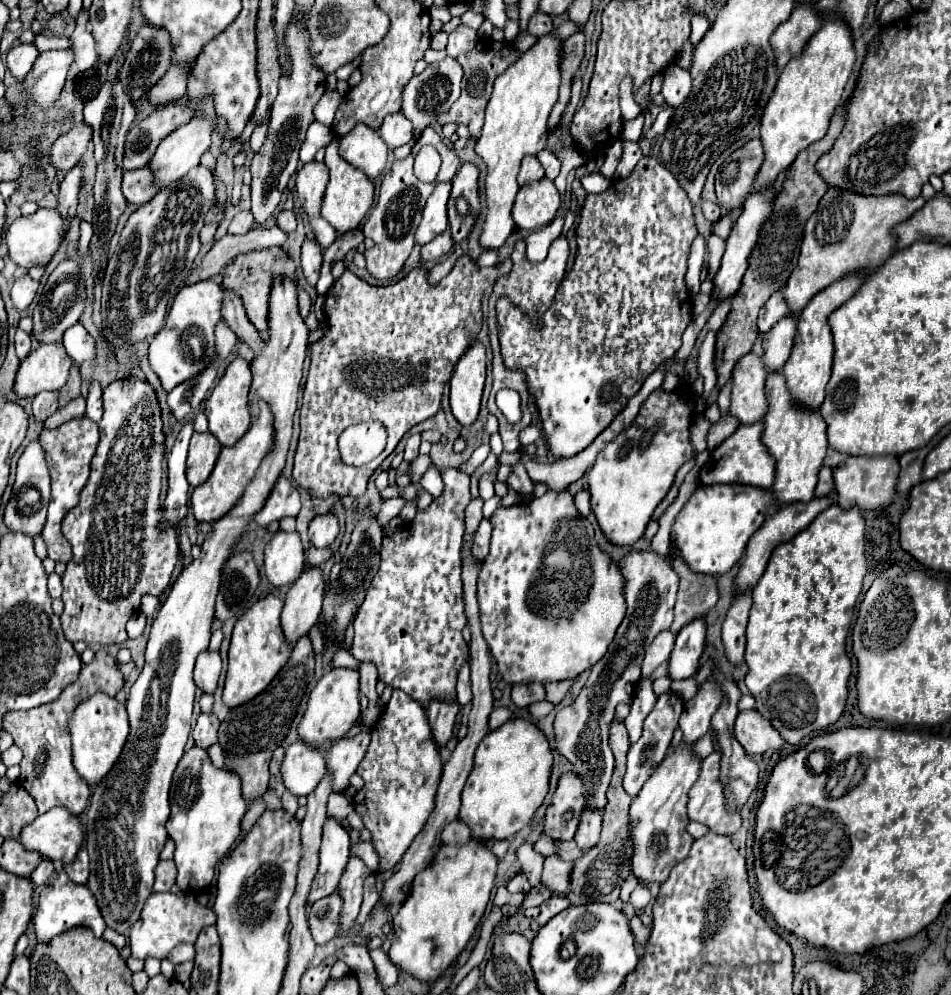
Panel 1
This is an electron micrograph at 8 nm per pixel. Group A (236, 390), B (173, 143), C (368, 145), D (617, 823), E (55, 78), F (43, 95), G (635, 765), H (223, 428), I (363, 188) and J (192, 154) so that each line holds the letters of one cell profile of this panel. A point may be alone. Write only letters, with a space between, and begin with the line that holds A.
A H
B J
C
D
E F
G
I

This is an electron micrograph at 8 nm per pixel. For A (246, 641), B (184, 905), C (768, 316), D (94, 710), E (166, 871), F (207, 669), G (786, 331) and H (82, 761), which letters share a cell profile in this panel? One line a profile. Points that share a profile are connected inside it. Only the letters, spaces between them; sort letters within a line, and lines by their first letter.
A
B
C
D H
E
F
G

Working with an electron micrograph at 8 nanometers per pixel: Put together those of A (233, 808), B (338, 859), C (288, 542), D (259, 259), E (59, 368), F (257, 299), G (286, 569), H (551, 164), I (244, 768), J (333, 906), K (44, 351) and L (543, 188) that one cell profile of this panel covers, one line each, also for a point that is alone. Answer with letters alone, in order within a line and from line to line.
A
B
C G
D F
E K
H
I
J
L

